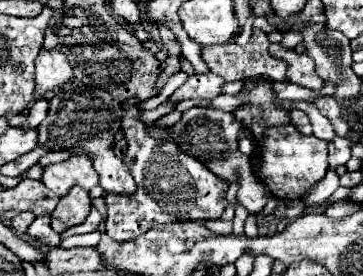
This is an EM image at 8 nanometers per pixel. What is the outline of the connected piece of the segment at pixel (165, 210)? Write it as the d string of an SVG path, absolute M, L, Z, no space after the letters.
M129 98L123 102L123 122L121 128L127 140L125 164L137 184L137 192L131 196L117 196L105 192L107 204L107 234L117 240L135 240L139 234L151 230L155 224L167 224L175 220L215 220L227 208L225 192L229 182L207 172L203 162L179 152L173 140L167 140L167 128L157 128L155 124L141 122L141 100Z

